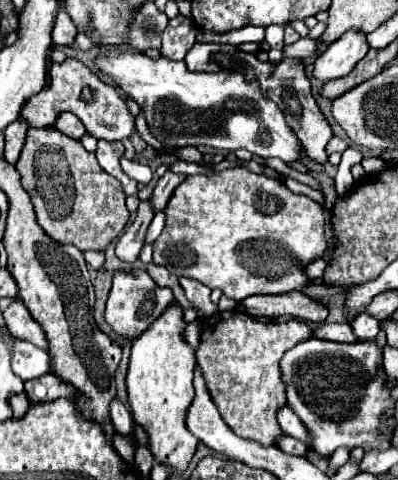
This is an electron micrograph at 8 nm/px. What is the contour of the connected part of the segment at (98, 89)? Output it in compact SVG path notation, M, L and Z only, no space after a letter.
M68 58L64 64L52 62L50 76L52 76L52 84L44 86L42 92L30 98L30 104L22 108L20 118L28 120L32 128L50 128L54 126L60 112L72 112L82 120L86 132L98 140L130 138L134 130L134 116L130 114L128 106L118 96L114 86L104 84L92 70L88 70L82 62L72 60L72 58Z

